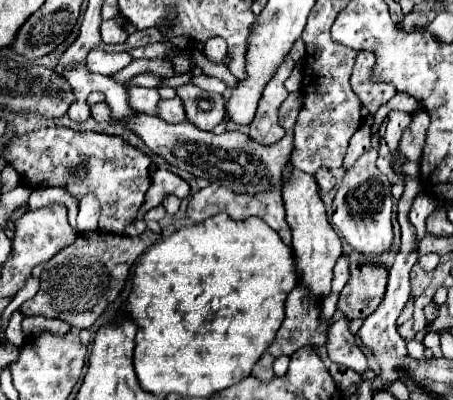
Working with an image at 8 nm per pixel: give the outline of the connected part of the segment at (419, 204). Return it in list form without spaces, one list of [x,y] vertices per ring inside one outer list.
[[[418,195],[411,206],[409,218],[411,224],[415,226],[416,239],[419,242],[427,232],[425,232],[425,220],[427,216],[436,209],[436,204],[433,204],[429,197]]]

